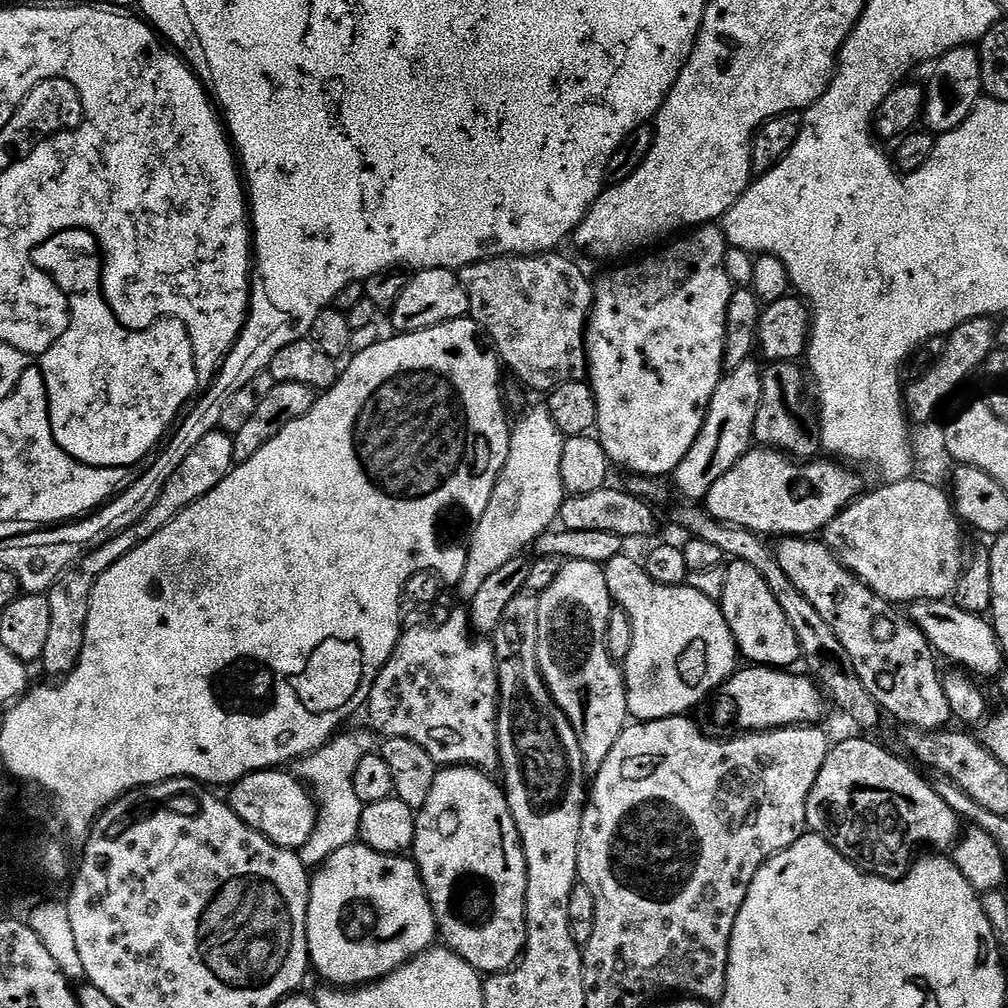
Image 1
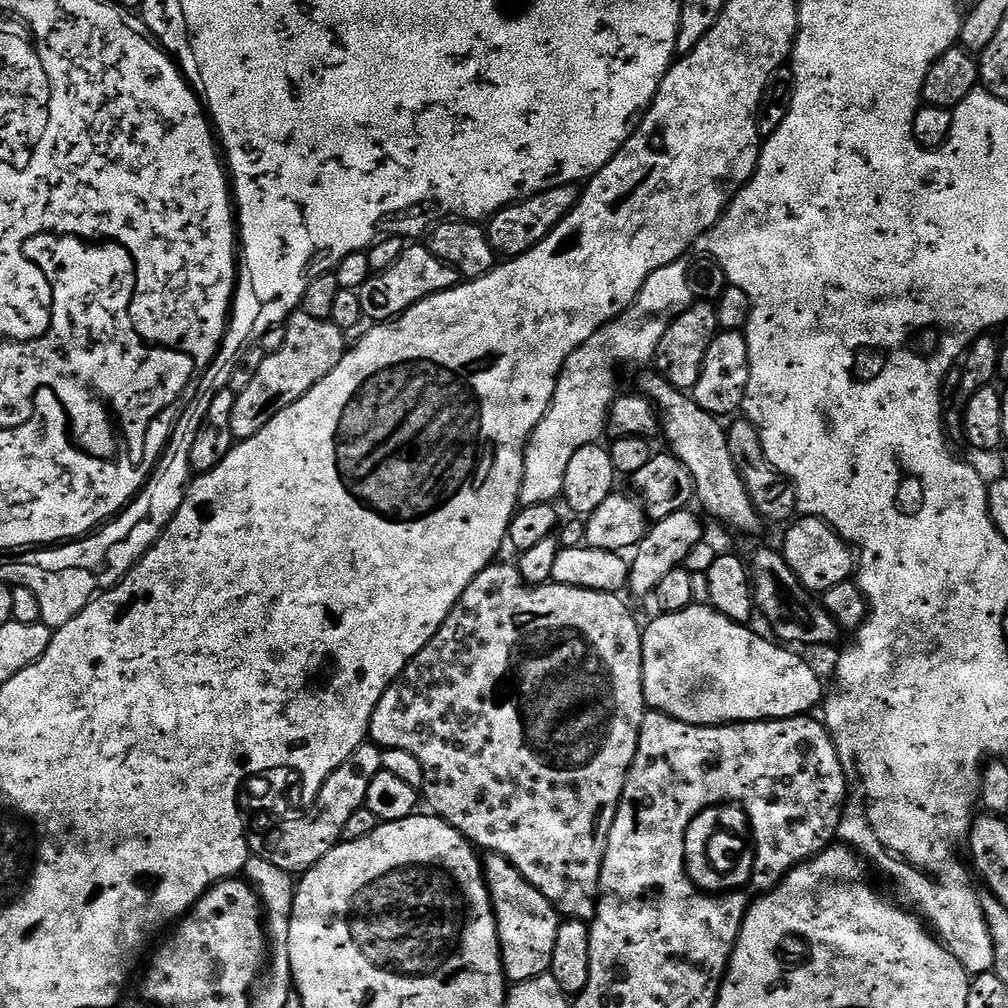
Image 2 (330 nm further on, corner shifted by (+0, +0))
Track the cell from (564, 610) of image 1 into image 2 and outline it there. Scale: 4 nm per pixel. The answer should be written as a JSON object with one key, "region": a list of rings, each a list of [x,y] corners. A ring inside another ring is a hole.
{"region":[[[493,562],[483,568],[474,582],[466,586],[462,598],[438,634],[434,634],[429,644],[388,687],[374,710],[368,735],[371,743],[381,749],[410,750],[410,754],[422,762],[422,792],[435,815],[454,826],[454,830],[461,832],[477,849],[485,848],[485,853],[506,857],[554,905],[561,917],[591,922],[596,916],[596,901],[600,898],[600,871],[606,854],[606,842],[610,838],[610,826],[614,826],[614,814],[618,814],[618,802],[638,750],[640,727],[646,711],[642,628],[636,625],[631,610],[619,600],[621,597],[617,593],[595,592],[555,582],[529,586],[515,563],[500,563]]]}

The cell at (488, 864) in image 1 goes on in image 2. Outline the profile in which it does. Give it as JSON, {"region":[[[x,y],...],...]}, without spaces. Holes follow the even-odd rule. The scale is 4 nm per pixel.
{"region":[[[488,854],[482,863],[500,935],[504,975],[512,984],[545,975],[552,967],[554,942],[558,942],[558,926],[562,919],[560,913],[506,857]]]}

